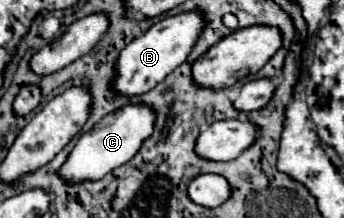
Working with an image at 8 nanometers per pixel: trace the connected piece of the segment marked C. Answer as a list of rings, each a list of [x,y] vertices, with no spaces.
[[[130,103],[130,105],[124,105],[124,107],[108,113],[88,133],[84,133],[80,137],[80,141],[72,149],[68,161],[60,169],[62,179],[66,183],[102,179],[106,173],[128,163],[138,153],[142,143],[152,135],[154,123],[156,123],[156,111],[144,103]]]

